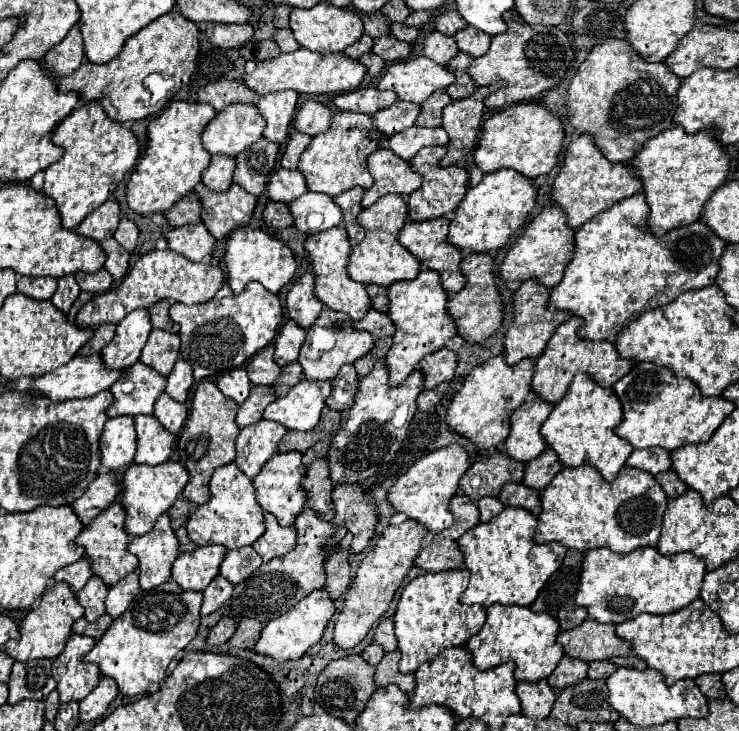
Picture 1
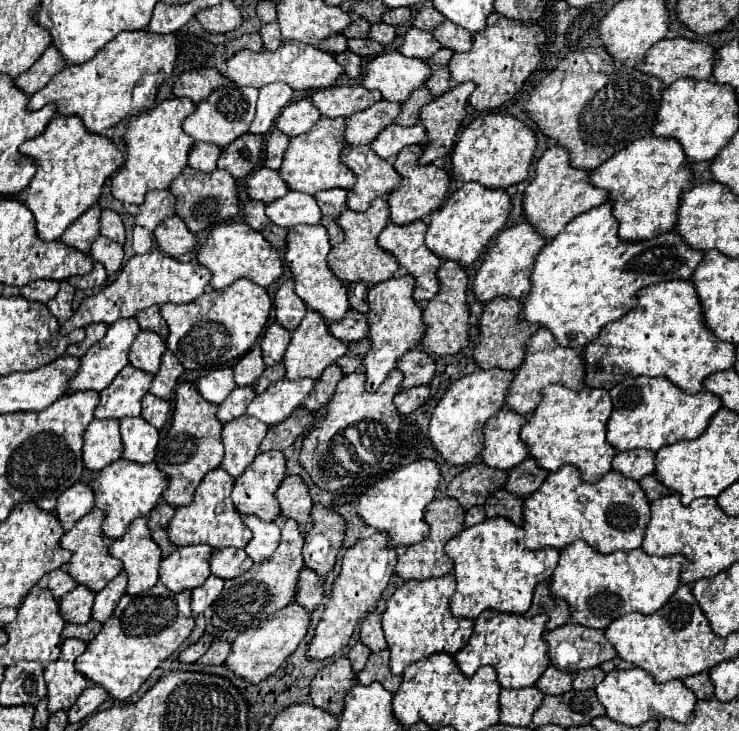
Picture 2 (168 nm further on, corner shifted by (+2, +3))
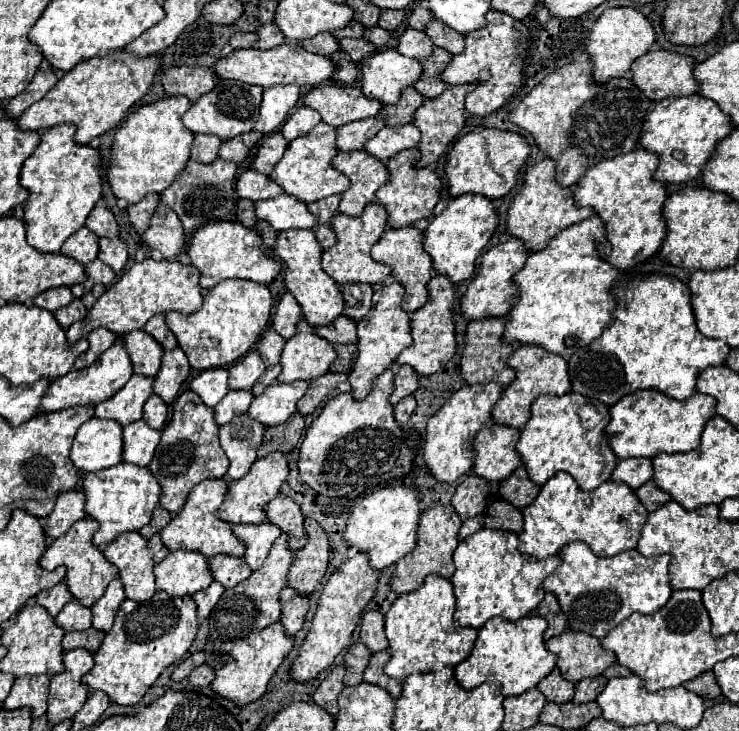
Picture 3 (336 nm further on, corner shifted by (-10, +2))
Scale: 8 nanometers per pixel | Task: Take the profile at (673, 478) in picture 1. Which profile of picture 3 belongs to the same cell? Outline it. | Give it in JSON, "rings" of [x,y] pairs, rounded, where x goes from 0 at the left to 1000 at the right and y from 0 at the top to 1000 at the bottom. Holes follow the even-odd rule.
{"rings":[[[882,657],[874,659],[871,665],[866,665],[866,668],[861,670],[861,676],[863,676],[863,681],[874,689],[874,698],[877,698],[877,700],[890,698],[896,689],[901,689],[901,687],[907,684],[907,676],[899,673],[896,668],[890,668]]]}

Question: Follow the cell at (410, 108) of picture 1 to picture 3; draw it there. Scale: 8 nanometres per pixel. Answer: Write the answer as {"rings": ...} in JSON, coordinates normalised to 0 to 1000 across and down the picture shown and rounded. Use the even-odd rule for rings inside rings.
{"rings":[[[503,159],[503,161],[495,161],[495,164],[484,164],[484,167],[474,167],[474,170],[460,172],[457,189],[455,189],[457,205],[463,205],[463,208],[487,205],[520,172],[522,172],[522,167],[514,159]]]}

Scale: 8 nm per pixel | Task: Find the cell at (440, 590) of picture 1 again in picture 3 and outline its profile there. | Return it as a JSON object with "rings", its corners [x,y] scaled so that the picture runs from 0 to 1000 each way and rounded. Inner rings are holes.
{"rings":[[[579,788],[568,807],[541,813],[522,840],[522,870],[525,870],[525,892],[528,906],[520,919],[536,930],[547,930],[560,919],[579,919],[601,911],[617,911],[631,903],[641,886],[647,862],[622,859],[614,848],[617,818],[614,802],[609,793],[598,788]]]}

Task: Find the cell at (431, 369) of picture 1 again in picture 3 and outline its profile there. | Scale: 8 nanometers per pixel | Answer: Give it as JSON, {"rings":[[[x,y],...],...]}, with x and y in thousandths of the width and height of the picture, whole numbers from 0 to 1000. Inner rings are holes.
{"rings":[[[544,498],[544,501],[539,503],[539,509],[536,509],[533,525],[536,525],[536,531],[533,531],[533,536],[530,536],[530,553],[536,553],[536,550],[541,550],[544,544],[560,539],[560,536],[566,534],[566,528],[568,528],[568,514],[566,514],[566,509],[563,509],[558,501]]]}

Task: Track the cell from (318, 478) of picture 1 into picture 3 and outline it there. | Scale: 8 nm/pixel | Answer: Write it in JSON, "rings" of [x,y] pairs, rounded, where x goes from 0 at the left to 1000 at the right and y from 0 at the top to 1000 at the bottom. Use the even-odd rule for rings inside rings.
{"rings":[[[376,676],[360,692],[360,703],[363,703],[363,711],[368,717],[379,720],[382,728],[392,731],[395,752],[406,752],[406,750],[414,747],[417,731],[411,728],[411,703],[409,703],[406,692],[395,681],[390,681],[384,676]]]}

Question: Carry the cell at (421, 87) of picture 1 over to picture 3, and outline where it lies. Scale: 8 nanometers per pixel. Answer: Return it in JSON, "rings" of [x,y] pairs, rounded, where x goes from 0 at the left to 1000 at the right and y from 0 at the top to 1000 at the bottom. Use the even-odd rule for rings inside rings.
{"rings":[[[533,66],[512,68],[509,74],[493,79],[490,85],[490,123],[498,134],[512,134],[520,142],[536,142],[541,140],[544,123],[552,118],[560,118],[571,104],[571,88],[563,79],[552,79],[547,74],[539,74]]]}

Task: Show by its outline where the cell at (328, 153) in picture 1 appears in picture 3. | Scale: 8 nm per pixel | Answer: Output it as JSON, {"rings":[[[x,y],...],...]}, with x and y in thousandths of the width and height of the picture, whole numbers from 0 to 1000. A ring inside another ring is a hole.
{"rings":[[[433,167],[417,183],[392,194],[390,205],[384,208],[384,216],[373,224],[373,233],[365,238],[365,244],[379,252],[387,265],[395,265],[417,279],[449,265],[460,265],[474,257],[474,244],[468,244],[468,238],[452,230],[449,219],[455,211],[455,175],[441,167]]]}

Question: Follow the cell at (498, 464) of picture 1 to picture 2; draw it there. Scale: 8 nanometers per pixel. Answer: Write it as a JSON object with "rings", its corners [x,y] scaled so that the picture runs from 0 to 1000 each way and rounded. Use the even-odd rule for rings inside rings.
{"rings":[[[655,633],[636,636],[622,650],[617,650],[604,674],[606,680],[617,683],[628,696],[636,696],[641,691],[655,691],[655,685],[677,666],[682,666],[687,655],[685,644],[663,642]]]}

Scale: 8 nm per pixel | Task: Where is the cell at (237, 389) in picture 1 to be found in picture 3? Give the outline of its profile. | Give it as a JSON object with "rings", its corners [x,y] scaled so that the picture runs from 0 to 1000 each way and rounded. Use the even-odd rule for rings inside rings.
{"rings":[[[287,503],[276,506],[257,523],[257,534],[263,534],[273,550],[290,558],[306,539],[309,539],[309,506],[306,503]]]}

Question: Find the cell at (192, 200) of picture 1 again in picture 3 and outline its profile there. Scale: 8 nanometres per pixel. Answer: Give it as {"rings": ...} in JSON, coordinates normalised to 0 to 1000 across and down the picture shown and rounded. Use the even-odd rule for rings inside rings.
{"rings":[[[200,265],[195,274],[189,274],[187,279],[173,282],[173,293],[176,293],[176,304],[181,306],[187,320],[195,320],[203,309],[206,295],[211,293],[211,282],[217,279],[217,265]]]}

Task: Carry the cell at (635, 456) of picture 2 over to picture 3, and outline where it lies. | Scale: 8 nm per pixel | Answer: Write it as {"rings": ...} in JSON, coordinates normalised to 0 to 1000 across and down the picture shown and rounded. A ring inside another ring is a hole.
{"rings":[[[847,627],[847,629],[836,629],[828,657],[844,659],[855,670],[861,670],[877,657],[882,657],[882,651],[885,651],[885,640],[880,627]]]}

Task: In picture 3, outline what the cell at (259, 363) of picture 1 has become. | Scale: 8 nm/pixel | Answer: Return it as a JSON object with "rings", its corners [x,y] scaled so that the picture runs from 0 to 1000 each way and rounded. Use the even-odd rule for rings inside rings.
{"rings":[[[341,479],[325,495],[311,501],[309,506],[311,506],[309,525],[314,534],[341,534],[346,520],[357,512],[360,498],[357,498],[352,482]]]}

